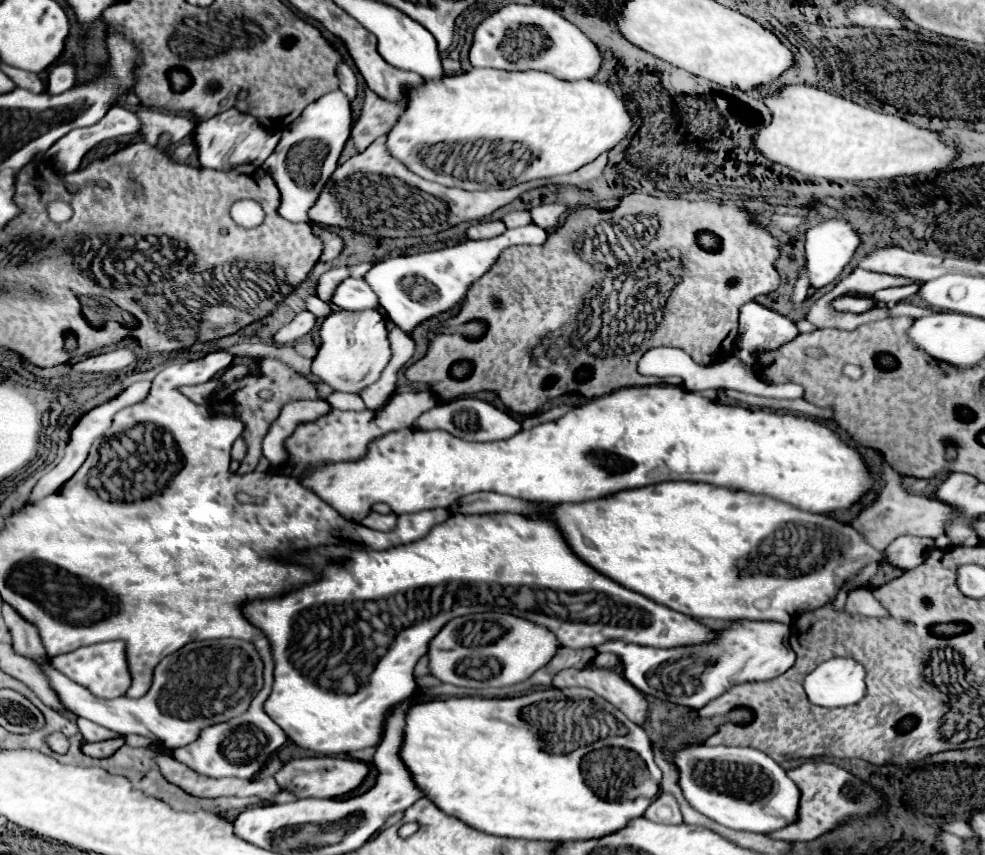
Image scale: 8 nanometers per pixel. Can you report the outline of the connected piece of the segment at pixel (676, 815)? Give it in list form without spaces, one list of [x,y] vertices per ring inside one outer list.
[[[662,792],[662,794],[654,800],[654,804],[646,810],[644,816],[648,816],[648,820],[658,822],[658,824],[680,824],[680,822],[682,822],[678,804],[676,804],[674,796],[668,794],[668,792]]]

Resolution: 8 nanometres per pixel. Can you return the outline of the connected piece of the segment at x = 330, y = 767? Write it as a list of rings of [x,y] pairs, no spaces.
[[[320,756],[320,758],[298,758],[290,760],[282,766],[280,772],[276,772],[274,780],[280,784],[280,788],[296,794],[298,798],[340,798],[350,792],[354,792],[362,782],[366,780],[370,768],[364,762],[352,760],[352,758],[332,758],[332,756]]]

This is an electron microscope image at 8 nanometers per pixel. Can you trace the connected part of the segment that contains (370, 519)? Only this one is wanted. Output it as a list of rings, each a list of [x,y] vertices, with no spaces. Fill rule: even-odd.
[[[370,512],[370,516],[364,518],[364,526],[372,528],[372,530],[380,530],[380,532],[390,532],[396,528],[396,520],[398,520],[398,514],[390,512],[390,514],[376,514],[376,512]]]

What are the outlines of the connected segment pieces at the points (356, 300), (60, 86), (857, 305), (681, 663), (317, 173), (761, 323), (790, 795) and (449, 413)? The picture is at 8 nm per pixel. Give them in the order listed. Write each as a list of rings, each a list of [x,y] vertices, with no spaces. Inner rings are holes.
[[[348,278],[336,288],[332,304],[342,310],[368,310],[378,308],[380,300],[364,278]]]
[[[56,64],[48,76],[48,92],[62,94],[76,82],[72,64]]]
[[[838,296],[832,300],[832,308],[838,312],[852,312],[852,314],[862,314],[874,306],[874,300],[870,298],[854,298],[854,296]]]
[[[740,620],[734,622],[730,630],[720,630],[720,638],[714,644],[662,650],[610,640],[596,646],[596,652],[618,652],[624,662],[624,678],[640,692],[678,706],[702,708],[732,686],[756,680],[772,680],[790,670],[796,662],[796,654],[788,644],[788,636],[790,628],[784,624]]]
[[[340,90],[324,94],[322,98],[312,102],[302,112],[302,116],[282,132],[276,150],[262,164],[262,168],[272,174],[272,178],[276,180],[282,192],[278,214],[284,216],[286,220],[308,222],[308,224],[312,222],[308,210],[316,204],[324,186],[338,168],[340,152],[346,140],[350,138],[350,126],[352,126],[350,116],[352,116],[350,100]]]
[[[756,302],[740,308],[740,326],[734,356],[746,364],[754,364],[760,352],[772,352],[798,336],[798,328],[788,318],[772,312]]]
[[[688,746],[676,752],[680,788],[688,804],[714,822],[756,834],[770,834],[796,822],[798,788],[764,752],[736,746]]]
[[[458,398],[450,404],[442,404],[442,406],[436,406],[428,412],[424,412],[418,418],[418,428],[420,430],[446,430],[452,436],[458,436],[468,442],[494,442],[494,440],[506,440],[506,438],[512,438],[514,434],[518,434],[520,422],[484,400]]]

